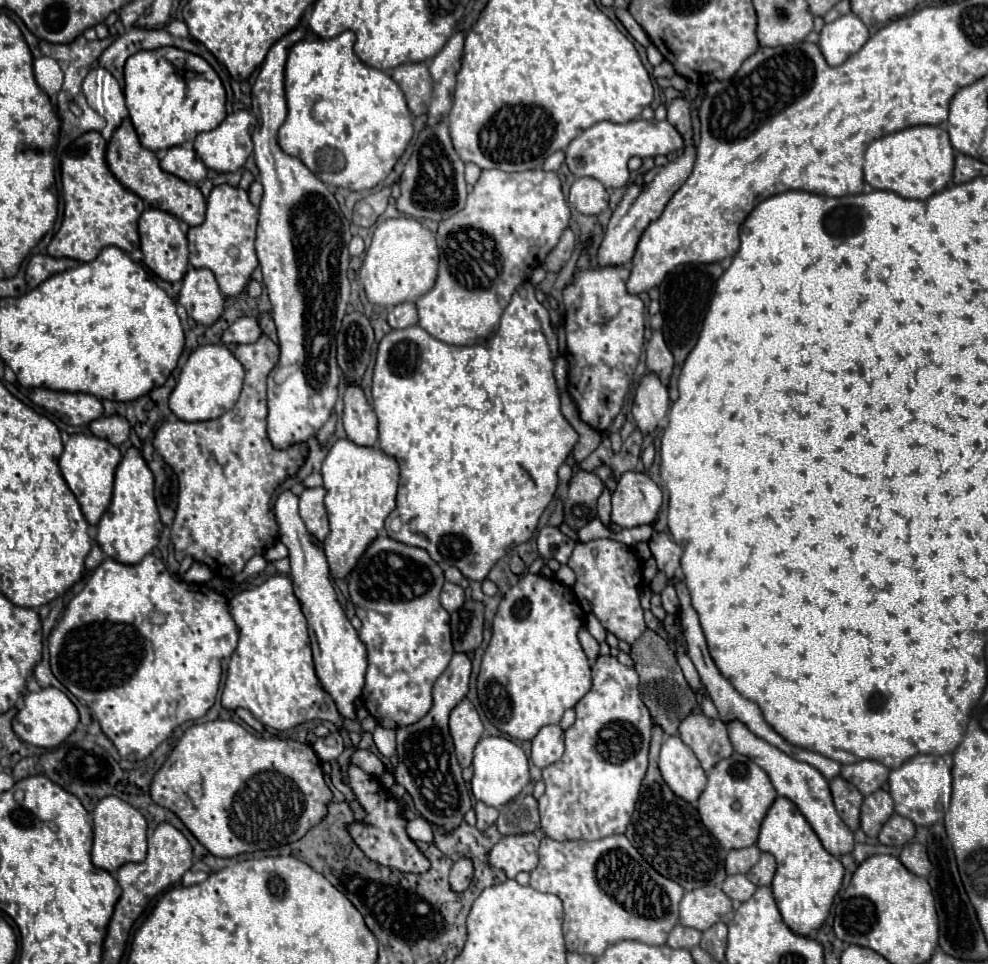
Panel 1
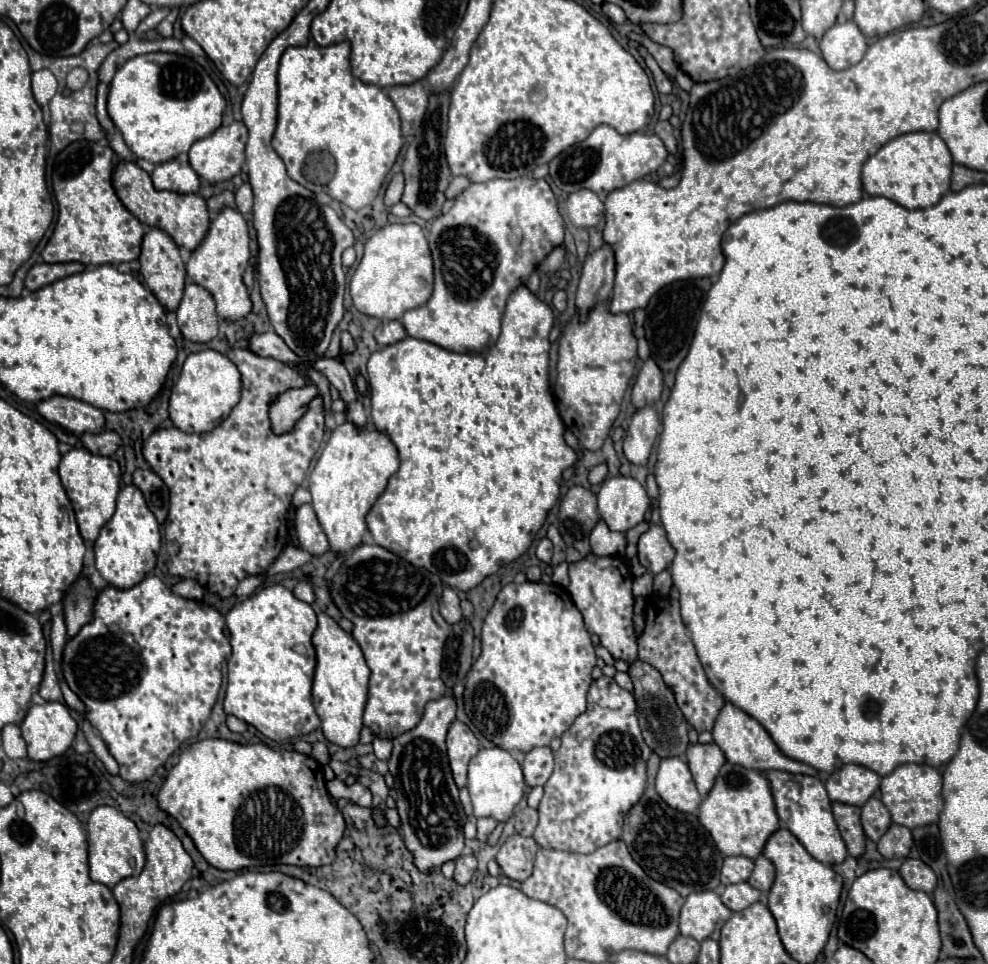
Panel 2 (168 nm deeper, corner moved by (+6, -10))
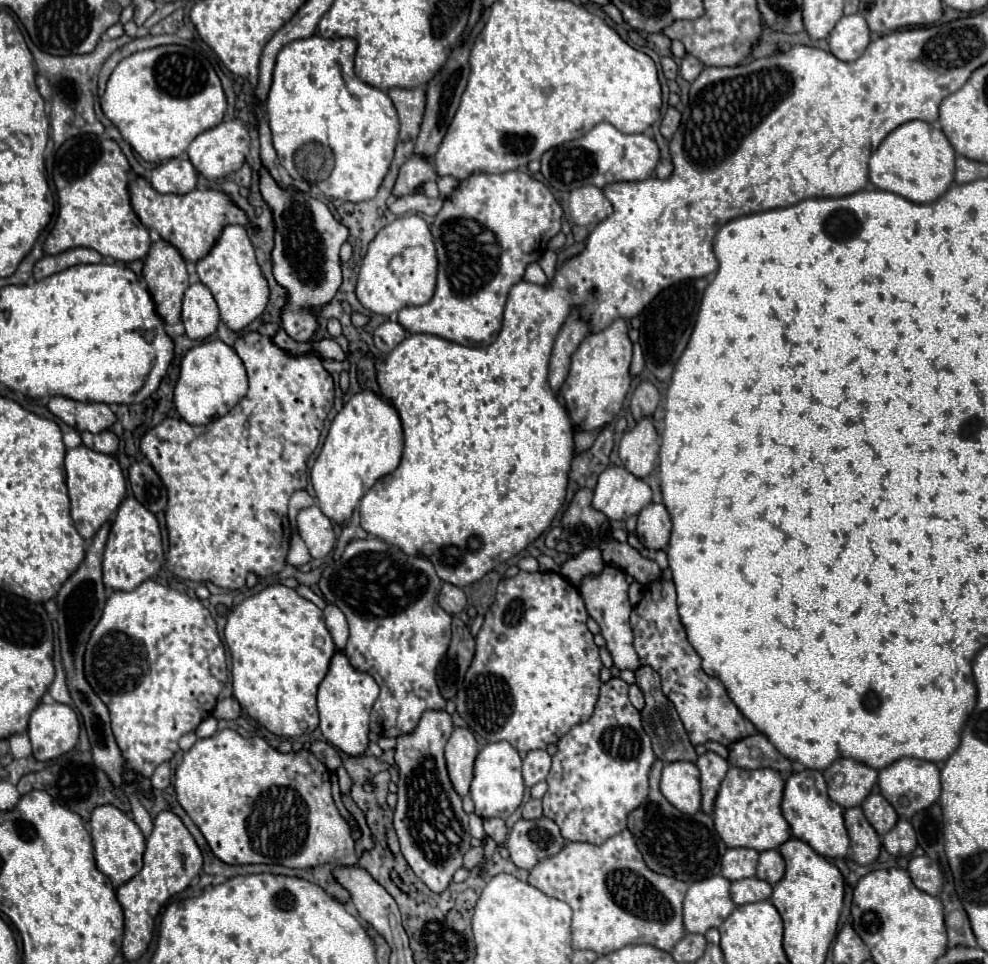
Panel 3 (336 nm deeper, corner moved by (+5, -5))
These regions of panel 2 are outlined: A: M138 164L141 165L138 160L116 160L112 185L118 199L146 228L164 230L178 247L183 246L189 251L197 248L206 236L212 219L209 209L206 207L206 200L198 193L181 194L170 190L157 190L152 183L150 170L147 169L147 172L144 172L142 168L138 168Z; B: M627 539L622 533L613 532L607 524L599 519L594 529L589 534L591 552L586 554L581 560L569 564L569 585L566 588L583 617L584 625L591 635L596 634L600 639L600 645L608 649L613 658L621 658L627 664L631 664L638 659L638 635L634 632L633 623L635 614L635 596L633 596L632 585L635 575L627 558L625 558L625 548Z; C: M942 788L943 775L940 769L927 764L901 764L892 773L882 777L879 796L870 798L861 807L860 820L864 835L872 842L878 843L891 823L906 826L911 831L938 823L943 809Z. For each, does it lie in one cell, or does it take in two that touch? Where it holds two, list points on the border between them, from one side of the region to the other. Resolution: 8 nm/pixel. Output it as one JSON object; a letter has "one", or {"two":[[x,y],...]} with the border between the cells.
{"A":"one","B":{"two":[[591,550],[597,555],[619,555],[624,557]]},"C":{"two":[[879,795],[880,801],[885,806],[891,822]]}}

